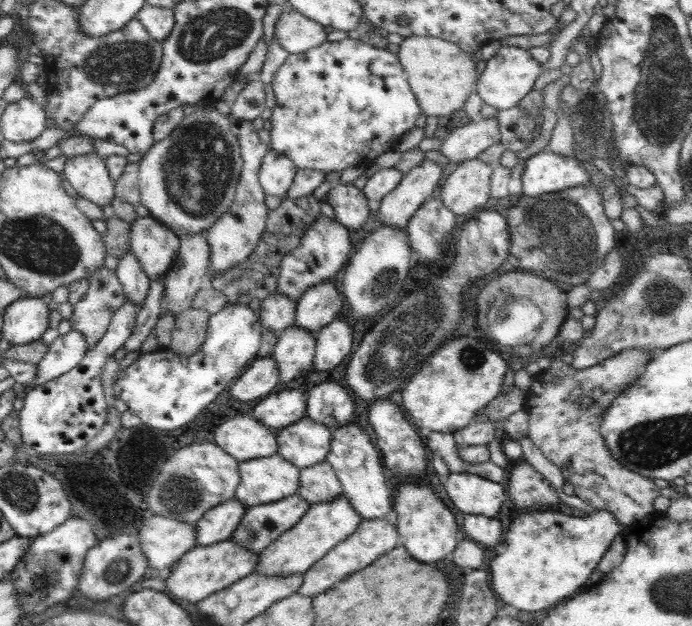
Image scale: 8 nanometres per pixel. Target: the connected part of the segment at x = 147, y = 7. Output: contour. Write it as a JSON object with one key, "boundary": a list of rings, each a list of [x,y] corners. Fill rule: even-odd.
{"boundary":[[[146,3],[135,16],[136,20],[142,23],[146,32],[156,40],[161,42],[168,38],[175,24],[173,9],[162,6],[154,6]]]}

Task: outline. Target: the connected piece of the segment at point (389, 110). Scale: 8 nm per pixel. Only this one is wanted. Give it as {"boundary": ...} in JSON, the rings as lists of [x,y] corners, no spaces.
{"boundary":[[[347,37],[335,42],[326,40],[320,46],[298,54],[289,54],[277,71],[276,77],[272,82],[272,88],[276,97],[276,106],[271,108],[272,116],[270,120],[272,130],[270,131],[270,142],[272,142],[272,148],[278,154],[289,158],[298,169],[322,170],[329,173],[342,172],[348,167],[370,166],[378,156],[395,148],[402,137],[412,130],[412,128],[416,127],[418,117],[423,114],[414,93],[409,87],[406,71],[404,71],[402,63],[400,63],[398,55],[382,47],[370,46],[360,39]]]}

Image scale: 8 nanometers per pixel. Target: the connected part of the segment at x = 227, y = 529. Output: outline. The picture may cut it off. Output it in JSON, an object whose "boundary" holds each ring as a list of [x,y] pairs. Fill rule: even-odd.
{"boundary":[[[232,497],[205,511],[202,518],[195,522],[196,545],[210,546],[231,538],[240,519],[246,513],[246,506]]]}

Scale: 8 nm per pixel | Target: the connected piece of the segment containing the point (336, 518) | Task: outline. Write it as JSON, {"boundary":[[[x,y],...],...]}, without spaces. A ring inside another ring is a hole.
{"boundary":[[[340,494],[332,502],[312,504],[300,522],[297,522],[290,530],[282,532],[260,553],[260,559],[253,573],[258,576],[264,574],[264,576],[280,576],[280,578],[292,576],[292,574],[304,574],[338,542],[352,534],[362,520],[344,494]]]}

